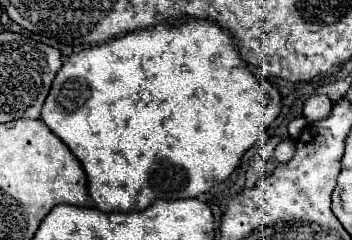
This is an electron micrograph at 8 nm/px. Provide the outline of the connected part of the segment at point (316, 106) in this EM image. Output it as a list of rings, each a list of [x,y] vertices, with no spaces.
[[[321,94],[321,96],[311,96],[307,102],[305,102],[305,108],[303,108],[303,116],[307,122],[317,122],[317,120],[323,120],[323,118],[329,118],[329,112],[331,112],[331,98]]]

